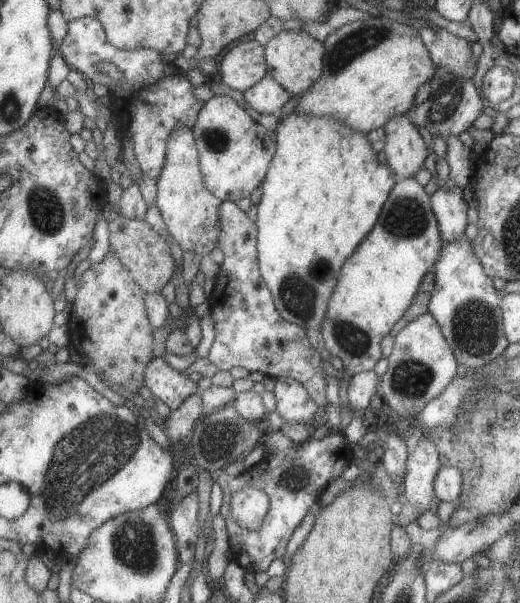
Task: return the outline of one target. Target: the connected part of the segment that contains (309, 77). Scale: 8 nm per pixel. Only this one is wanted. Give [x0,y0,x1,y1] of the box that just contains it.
[265,28,324,97]

